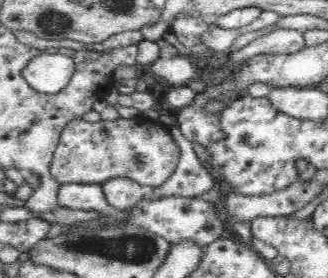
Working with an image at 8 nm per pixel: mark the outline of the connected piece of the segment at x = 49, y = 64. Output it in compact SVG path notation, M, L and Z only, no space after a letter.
M51 50L33 57L23 69L23 78L35 91L53 96L67 87L73 73L73 58L61 50Z

